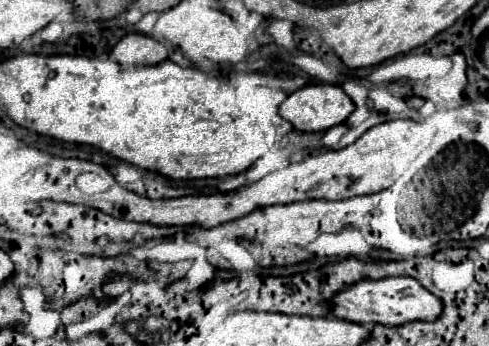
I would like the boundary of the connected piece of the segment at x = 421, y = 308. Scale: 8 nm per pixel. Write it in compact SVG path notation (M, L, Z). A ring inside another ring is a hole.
M385 277L385 279L361 279L347 289L331 297L331 315L351 323L381 323L403 325L415 319L433 321L441 313L441 301L421 287L413 277Z

